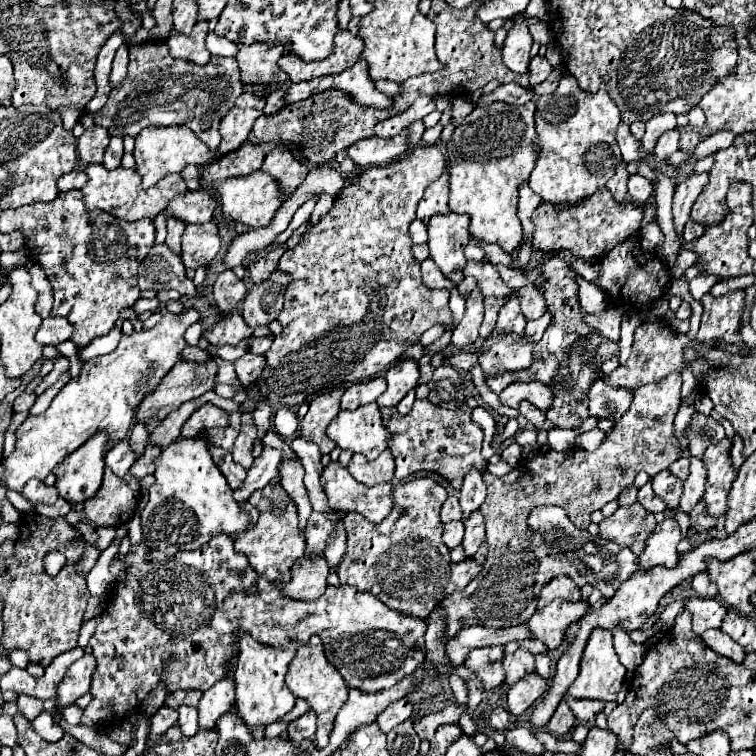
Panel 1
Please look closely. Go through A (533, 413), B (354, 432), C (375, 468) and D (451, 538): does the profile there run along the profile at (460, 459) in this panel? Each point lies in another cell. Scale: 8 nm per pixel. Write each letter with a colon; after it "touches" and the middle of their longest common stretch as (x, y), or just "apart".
A: apart
B: touches (386, 427)
C: touches (394, 460)
D: apart

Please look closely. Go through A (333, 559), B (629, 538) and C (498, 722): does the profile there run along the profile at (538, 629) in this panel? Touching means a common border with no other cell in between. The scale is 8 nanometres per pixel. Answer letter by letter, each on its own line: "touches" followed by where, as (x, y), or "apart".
A: apart
B: apart
C: apart

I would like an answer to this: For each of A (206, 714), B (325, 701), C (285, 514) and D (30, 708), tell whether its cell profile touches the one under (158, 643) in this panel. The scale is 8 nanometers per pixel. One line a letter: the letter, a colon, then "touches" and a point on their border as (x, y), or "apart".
A: touches (214, 684)
B: touches (326, 658)
C: touches (250, 564)
D: apart

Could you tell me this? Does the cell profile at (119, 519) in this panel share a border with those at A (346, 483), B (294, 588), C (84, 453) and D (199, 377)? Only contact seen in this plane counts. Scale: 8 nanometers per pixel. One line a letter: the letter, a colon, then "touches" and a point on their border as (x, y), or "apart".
A: apart
B: apart
C: touches (98, 488)
D: apart

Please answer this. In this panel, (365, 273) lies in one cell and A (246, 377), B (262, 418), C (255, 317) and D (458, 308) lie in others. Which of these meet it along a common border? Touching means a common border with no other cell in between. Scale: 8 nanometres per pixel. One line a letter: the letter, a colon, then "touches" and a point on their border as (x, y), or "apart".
A: touches (264, 368)
B: touches (268, 402)
C: touches (286, 288)
D: touches (449, 307)

